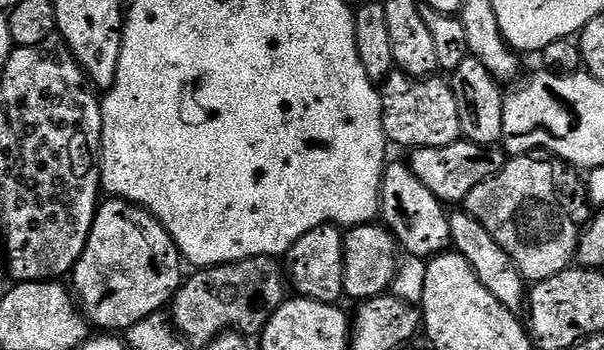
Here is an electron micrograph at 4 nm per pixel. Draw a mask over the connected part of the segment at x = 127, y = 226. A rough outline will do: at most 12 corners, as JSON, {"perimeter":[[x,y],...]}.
{"perimeter":[[108,197],[69,282],[92,327],[160,313],[185,259],[148,210]]}

